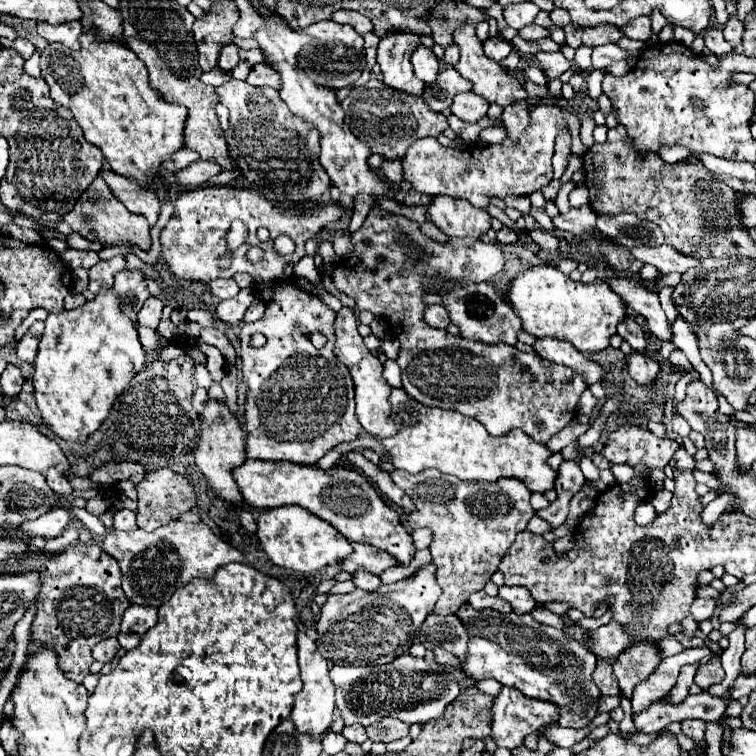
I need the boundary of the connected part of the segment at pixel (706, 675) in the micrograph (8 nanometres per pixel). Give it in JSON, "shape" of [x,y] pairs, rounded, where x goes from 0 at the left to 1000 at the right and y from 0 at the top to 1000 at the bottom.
{"shape":[[[943,870],[943,873],[938,873],[938,876],[925,881],[925,886],[919,892],[919,905],[927,907],[930,913],[935,913],[938,907],[951,905],[956,899],[956,894],[959,894],[959,889],[954,884],[954,873]]]}

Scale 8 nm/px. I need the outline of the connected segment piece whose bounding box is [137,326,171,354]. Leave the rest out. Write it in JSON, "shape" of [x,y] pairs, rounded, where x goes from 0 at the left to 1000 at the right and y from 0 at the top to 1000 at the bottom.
{"shape":[[[184,431],[184,434],[181,434],[181,442],[184,442],[187,458],[189,458],[189,463],[192,463],[194,468],[210,466],[210,463],[216,463],[216,460],[221,460],[221,458],[226,455],[221,447],[216,447],[208,437],[200,437],[200,434]]]}

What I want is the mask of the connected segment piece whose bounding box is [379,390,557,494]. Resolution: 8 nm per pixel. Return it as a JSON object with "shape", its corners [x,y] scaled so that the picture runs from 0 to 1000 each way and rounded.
{"shape":[[[533,516],[517,519],[520,558],[528,574],[520,579],[501,579],[515,595],[522,619],[541,627],[554,627],[562,619],[578,619],[586,627],[599,627],[607,635],[644,635],[657,638],[663,632],[689,635],[702,651],[724,651],[734,646],[737,624],[724,614],[729,598],[721,587],[702,582],[692,569],[676,569],[671,577],[649,577],[636,558],[618,553],[607,545],[567,540],[538,526]]]}

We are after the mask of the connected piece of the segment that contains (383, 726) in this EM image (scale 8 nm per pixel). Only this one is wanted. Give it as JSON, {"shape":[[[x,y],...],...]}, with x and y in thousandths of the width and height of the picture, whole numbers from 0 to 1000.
{"shape":[[[517,947],[499,952],[496,958],[485,960],[483,966],[485,966],[488,979],[509,981],[509,984],[515,984],[520,979],[528,979],[528,976],[541,971],[541,960],[536,955],[530,955],[530,952],[525,952],[525,950],[517,950]]]}

